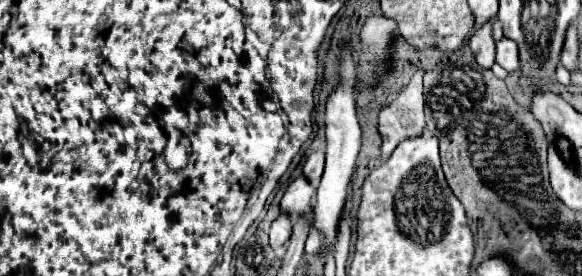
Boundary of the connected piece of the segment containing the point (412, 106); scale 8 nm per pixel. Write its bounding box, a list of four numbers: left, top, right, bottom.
[379,69,425,159]

